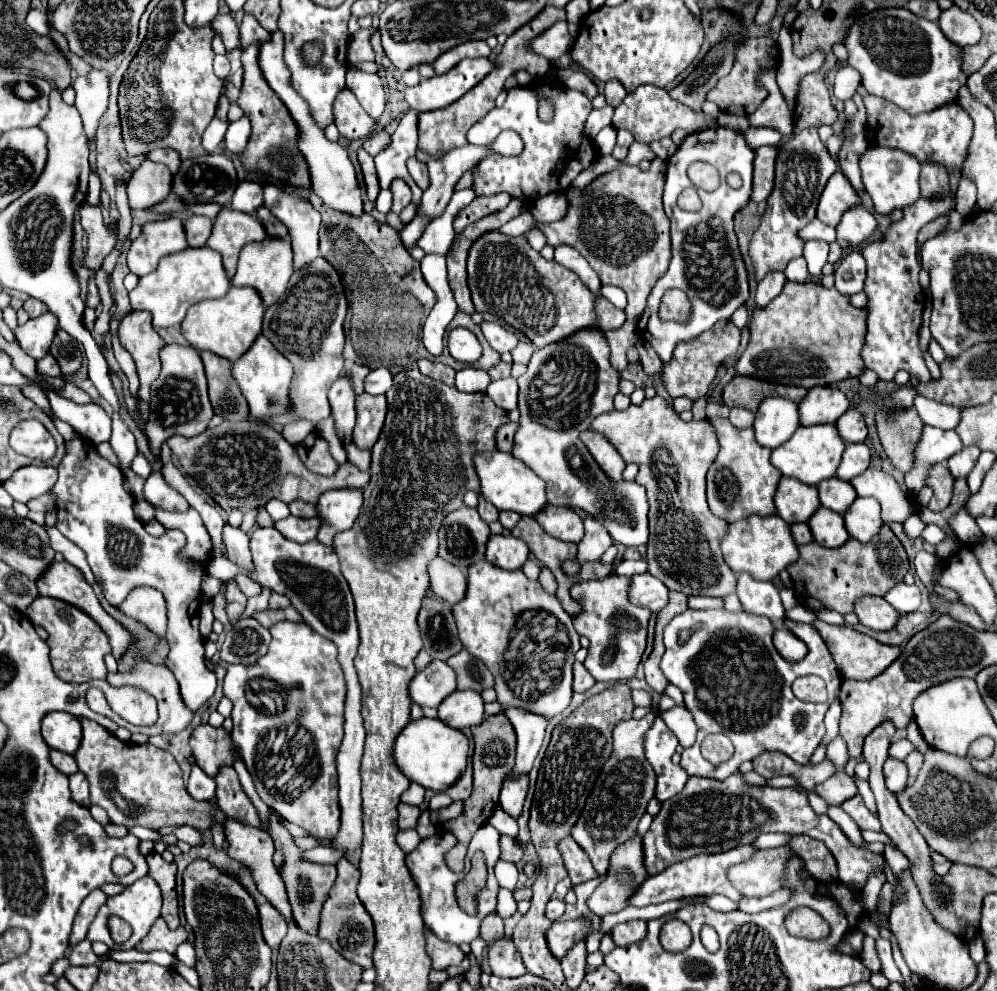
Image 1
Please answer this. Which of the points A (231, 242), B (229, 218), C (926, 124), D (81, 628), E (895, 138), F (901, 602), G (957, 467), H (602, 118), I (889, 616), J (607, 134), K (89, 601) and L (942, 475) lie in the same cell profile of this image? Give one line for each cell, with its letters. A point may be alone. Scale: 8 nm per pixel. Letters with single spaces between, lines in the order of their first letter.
A B
C E
D
F
G
H
I
J
K
L

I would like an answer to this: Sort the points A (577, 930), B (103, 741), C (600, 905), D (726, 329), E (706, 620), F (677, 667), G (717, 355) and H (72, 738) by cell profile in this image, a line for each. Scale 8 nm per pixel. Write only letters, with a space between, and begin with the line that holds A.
A
B
C
D G
E F
H

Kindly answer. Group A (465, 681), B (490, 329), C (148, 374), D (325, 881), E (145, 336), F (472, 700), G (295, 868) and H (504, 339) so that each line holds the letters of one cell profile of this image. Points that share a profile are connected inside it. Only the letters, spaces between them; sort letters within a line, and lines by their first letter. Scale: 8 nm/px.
A
B H
C E
D G
F

